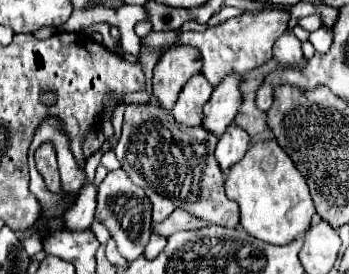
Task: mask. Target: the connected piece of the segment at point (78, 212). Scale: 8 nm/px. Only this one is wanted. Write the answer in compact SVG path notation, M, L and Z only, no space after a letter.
M94 181L86 183L74 203L74 207L70 211L64 213L62 219L54 221L54 225L50 225L52 229L60 229L60 227L68 227L68 229L88 229L92 219L94 219L94 213L96 211L96 185Z

